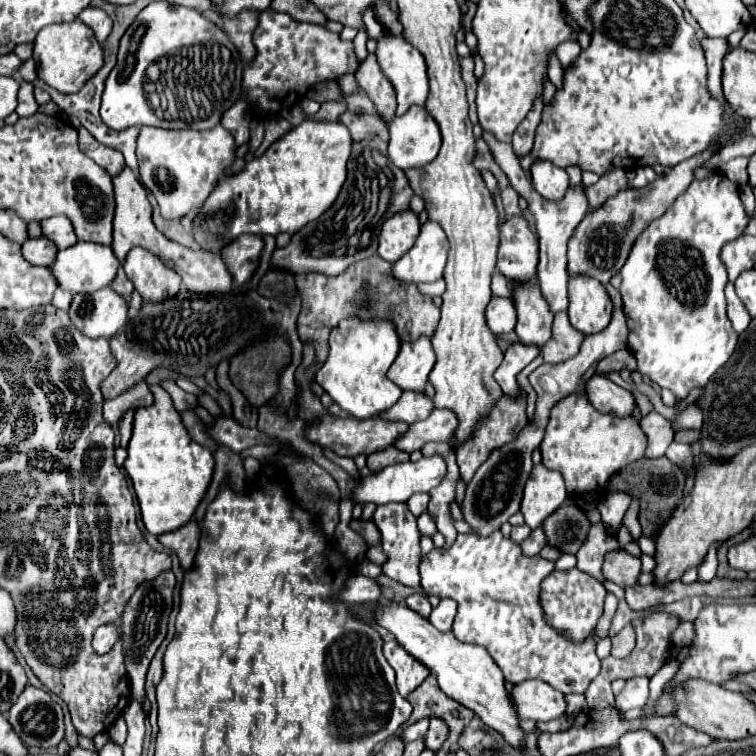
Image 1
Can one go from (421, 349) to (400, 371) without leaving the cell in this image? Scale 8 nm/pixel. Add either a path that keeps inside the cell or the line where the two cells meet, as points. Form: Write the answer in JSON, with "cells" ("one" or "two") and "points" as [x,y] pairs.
{"cells":"one","points":[[423,359]]}

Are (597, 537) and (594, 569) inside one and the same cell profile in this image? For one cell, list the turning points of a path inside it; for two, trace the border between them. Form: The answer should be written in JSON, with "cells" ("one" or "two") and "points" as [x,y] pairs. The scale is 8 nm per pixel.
{"cells":"one","points":[[597,553]]}

